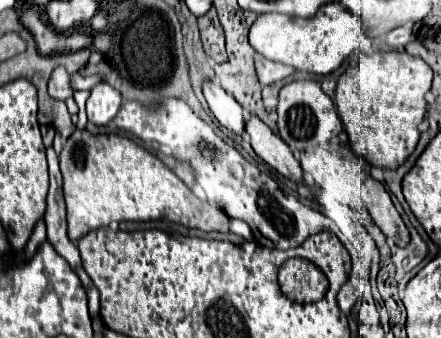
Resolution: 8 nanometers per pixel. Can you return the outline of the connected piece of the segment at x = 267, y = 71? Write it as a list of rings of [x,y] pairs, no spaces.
[[[261,54],[255,56],[255,68],[257,68],[257,76],[259,76],[261,86],[269,86],[269,84],[281,82],[283,78],[287,78],[287,76],[291,76],[295,72],[293,68],[289,68],[285,64],[271,62],[271,60],[263,58]]]

